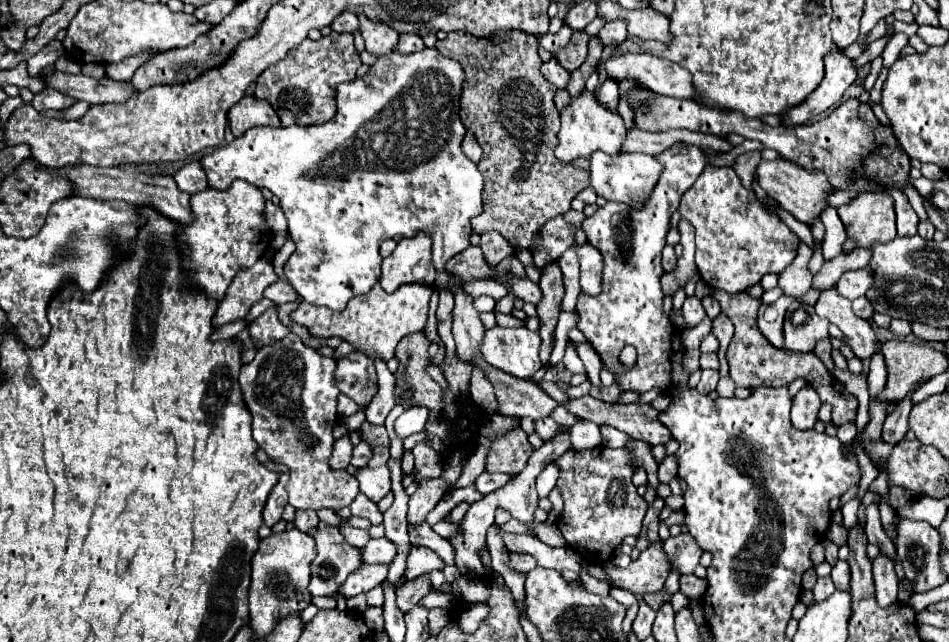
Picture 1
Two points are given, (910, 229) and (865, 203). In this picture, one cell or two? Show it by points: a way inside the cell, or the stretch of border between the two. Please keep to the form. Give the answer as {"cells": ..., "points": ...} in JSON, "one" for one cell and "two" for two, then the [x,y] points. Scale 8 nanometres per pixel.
{"cells":"two","points":[[888,191],[888,193],[892,196],[892,199],[894,199],[894,207],[896,209],[897,237]]}

